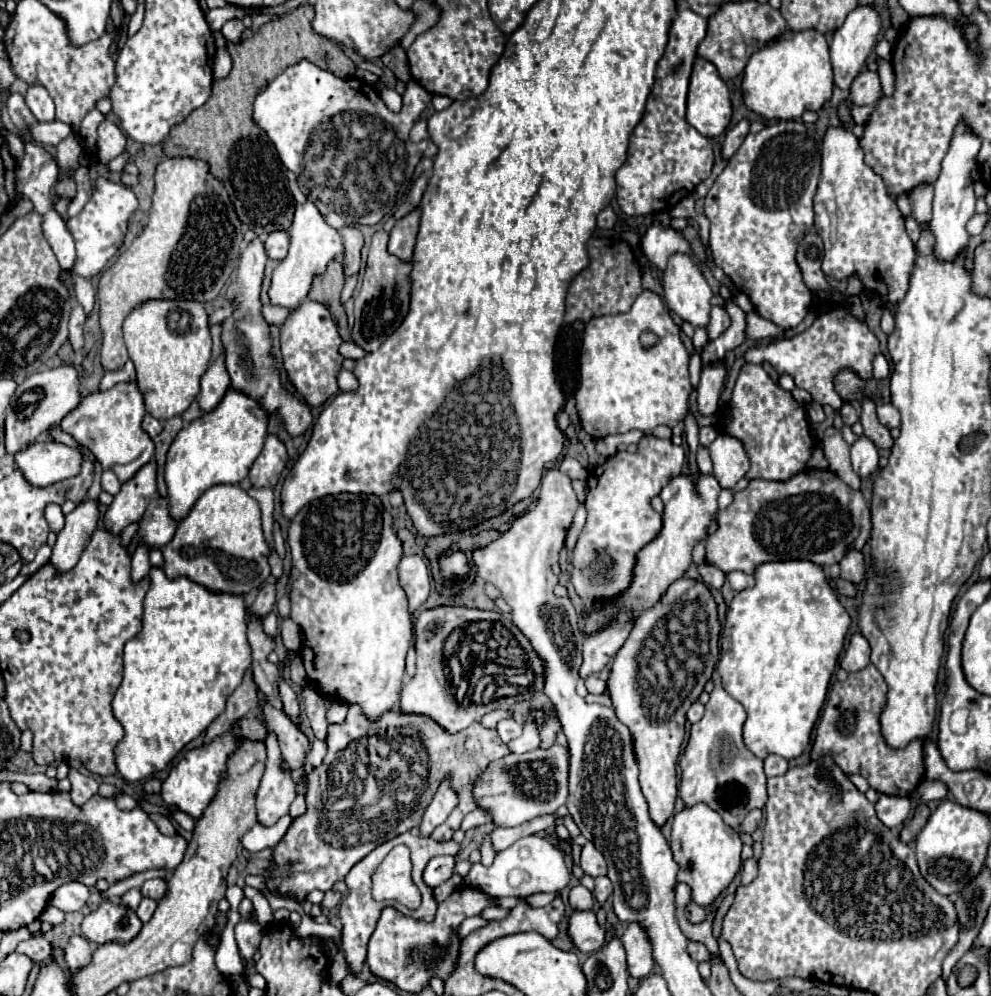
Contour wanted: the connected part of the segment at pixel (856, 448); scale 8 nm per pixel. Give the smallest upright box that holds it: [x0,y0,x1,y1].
[851,435,879,477]

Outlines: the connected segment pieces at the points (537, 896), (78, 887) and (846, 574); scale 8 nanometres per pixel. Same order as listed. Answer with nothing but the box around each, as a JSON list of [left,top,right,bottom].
[[525,893,555,907],[49,881,89,913],[839,549,865,585]]

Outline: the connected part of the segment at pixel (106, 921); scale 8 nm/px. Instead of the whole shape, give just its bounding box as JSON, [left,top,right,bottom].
[81,899,141,945]

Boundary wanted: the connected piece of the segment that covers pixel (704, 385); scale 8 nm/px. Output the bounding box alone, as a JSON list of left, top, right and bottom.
[697,360,725,415]

